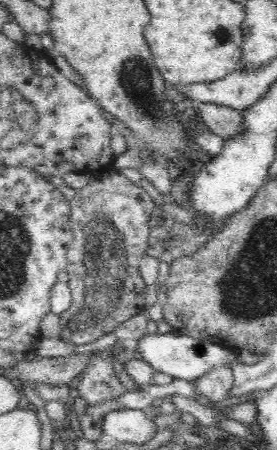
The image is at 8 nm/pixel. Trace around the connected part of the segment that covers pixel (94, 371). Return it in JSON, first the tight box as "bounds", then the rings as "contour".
{"bounds":[79,351,125,405],"contour":[[[95,351],[83,371],[79,397],[83,397],[89,405],[95,405],[113,401],[113,397],[121,397],[125,393],[125,387],[119,383],[113,371],[113,359],[107,355],[107,351]]]}

